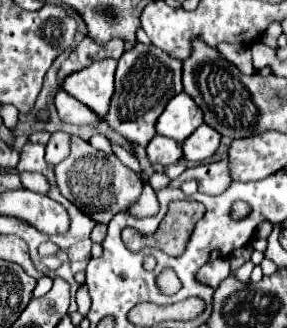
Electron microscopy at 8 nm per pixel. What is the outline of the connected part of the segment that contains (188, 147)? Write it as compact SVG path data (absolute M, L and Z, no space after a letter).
M203 123L189 139L183 141L183 159L187 161L205 161L209 159L221 143L221 135L211 129L207 123Z

